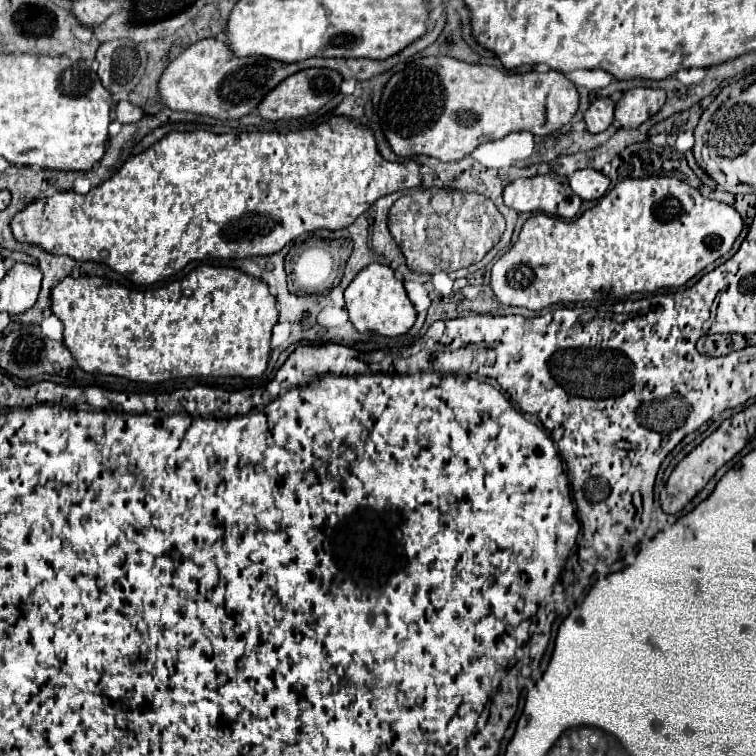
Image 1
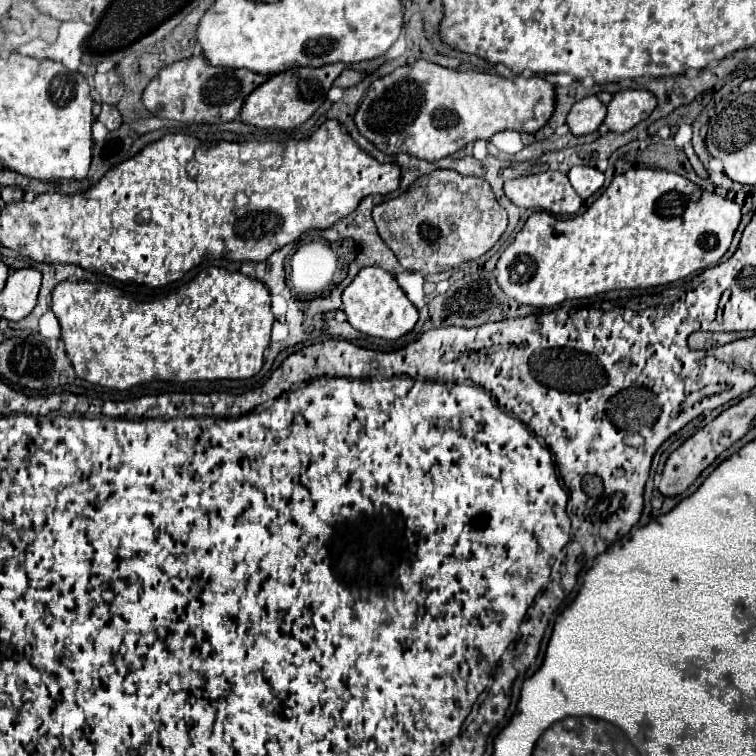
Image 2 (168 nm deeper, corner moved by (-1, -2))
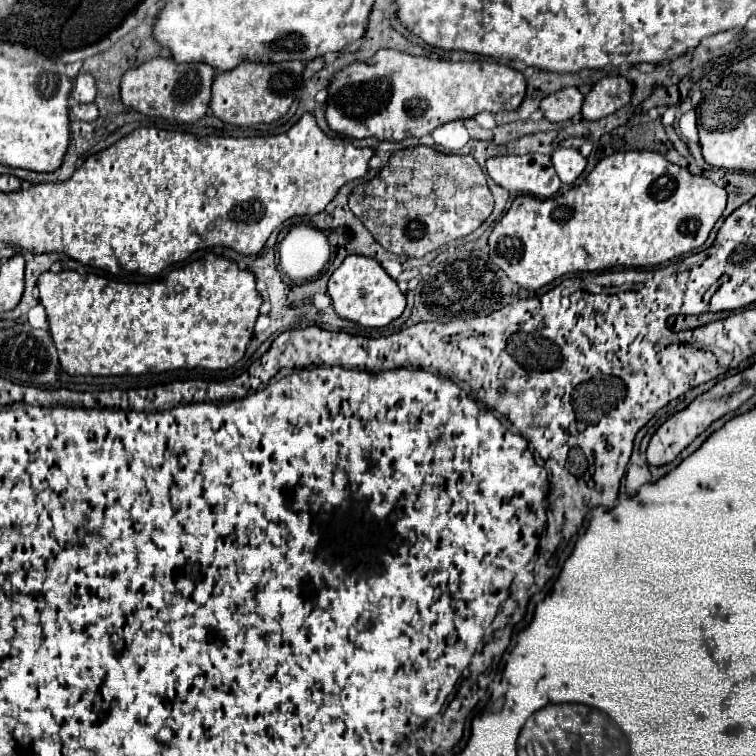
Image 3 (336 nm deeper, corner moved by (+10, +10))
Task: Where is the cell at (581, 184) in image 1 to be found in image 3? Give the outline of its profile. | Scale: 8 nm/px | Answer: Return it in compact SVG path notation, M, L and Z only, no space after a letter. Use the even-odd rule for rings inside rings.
M560 148L552 154L552 164L554 164L562 184L574 184L576 178L586 168L586 158L574 148Z

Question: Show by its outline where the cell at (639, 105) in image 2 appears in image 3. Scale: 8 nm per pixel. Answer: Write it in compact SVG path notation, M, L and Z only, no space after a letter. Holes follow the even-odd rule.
M604 76L584 98L584 120L600 120L624 108L632 98L632 84L622 76Z

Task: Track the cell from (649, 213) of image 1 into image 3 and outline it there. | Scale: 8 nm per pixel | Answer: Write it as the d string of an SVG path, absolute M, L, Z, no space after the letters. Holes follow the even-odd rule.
M632 150L632 152L616 152L616 154L612 154L612 156L602 158L602 160L596 164L596 168L588 174L588 178L586 178L584 182L580 182L578 186L574 186L572 190L568 190L568 192L562 194L560 198L538 200L538 198L532 198L532 196L518 196L518 198L512 202L510 210L508 210L508 212L502 216L502 220L494 226L494 230L492 230L490 238L488 238L488 248L490 248L490 258L492 258L492 262L494 262L498 268L502 268L502 270L506 272L506 276L508 276L514 284L518 284L518 286L522 286L522 288L526 288L526 290L538 290L538 288L542 288L542 286L554 282L556 278L560 278L560 276L564 276L564 274L568 274L568 272L578 272L578 270L602 272L602 270L616 268L616 266L624 266L624 268L632 268L632 266L634 266L634 268L648 268L648 266L658 266L658 264L670 262L670 260L674 260L674 258L678 258L678 256L682 256L682 254L686 254L686 252L692 252L694 248L700 248L700 246L706 242L706 238L708 238L710 230L714 228L714 224L718 222L718 218L722 216L724 208L726 208L726 190L724 190L724 188L716 186L712 180L708 180L708 178L704 178L704 176L694 176L694 174L690 174L686 168L680 168L680 166L668 162L662 154L658 154L658 152L636 152L636 150ZM558 208L562 208L564 218L556 218L556 210L558 210Z

